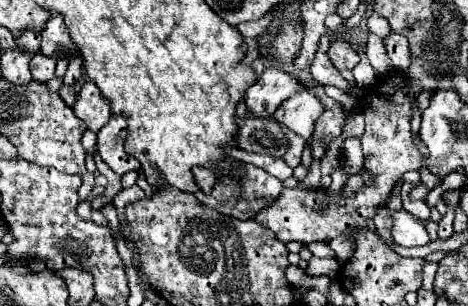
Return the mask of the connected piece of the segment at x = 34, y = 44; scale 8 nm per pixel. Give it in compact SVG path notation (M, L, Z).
M24 32L20 38L16 38L16 44L18 44L22 50L30 52L30 54L38 54L38 52L40 52L40 40L38 40L38 38L40 38L40 36L34 34L34 32Z

